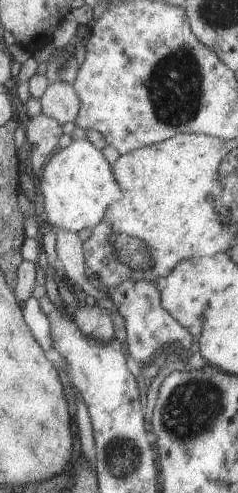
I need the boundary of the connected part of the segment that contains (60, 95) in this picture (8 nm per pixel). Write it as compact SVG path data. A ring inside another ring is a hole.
M68 81L52 83L44 93L41 105L42 112L56 119L60 124L75 123L76 119L81 116L82 99L75 85Z

